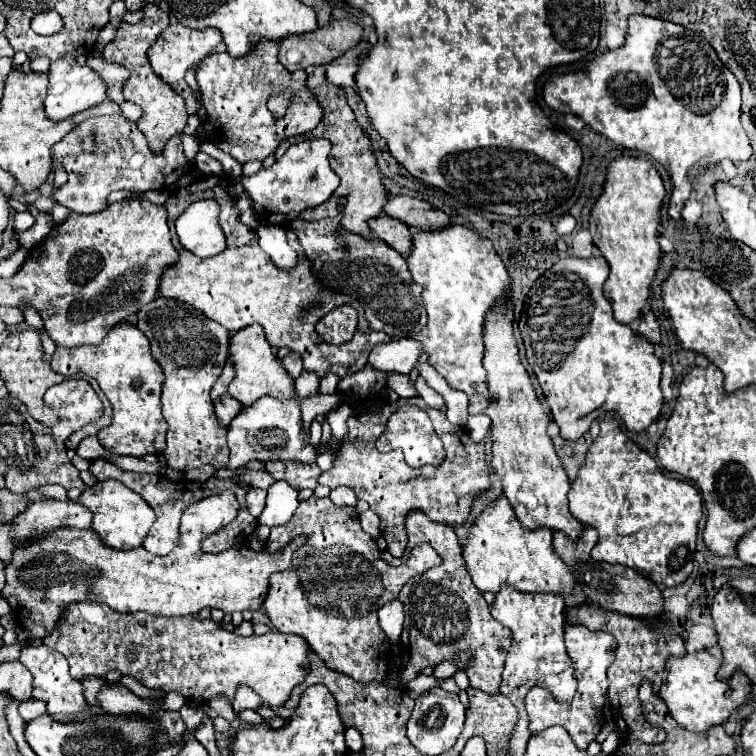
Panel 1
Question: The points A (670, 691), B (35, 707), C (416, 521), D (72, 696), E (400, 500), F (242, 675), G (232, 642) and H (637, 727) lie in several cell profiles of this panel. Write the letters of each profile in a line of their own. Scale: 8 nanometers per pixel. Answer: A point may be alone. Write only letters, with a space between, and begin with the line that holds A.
A
B
C
D
E
F G
H

